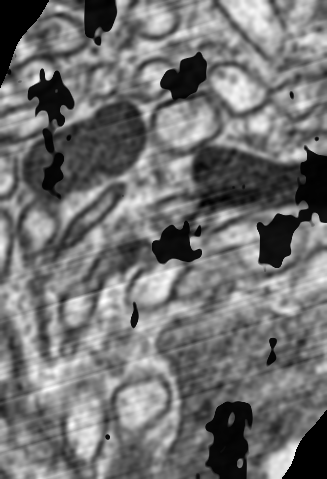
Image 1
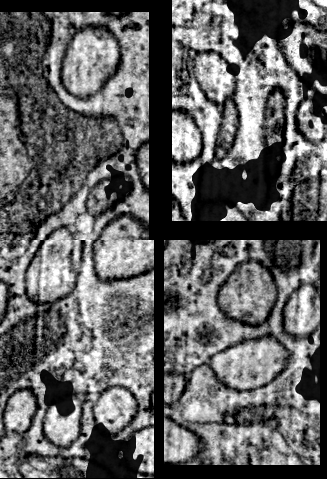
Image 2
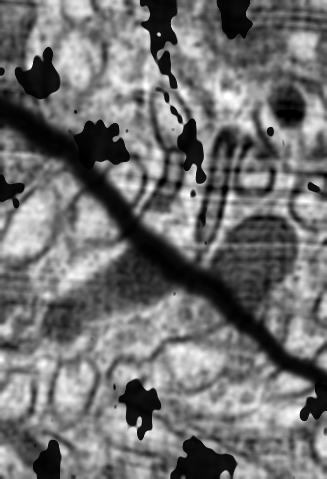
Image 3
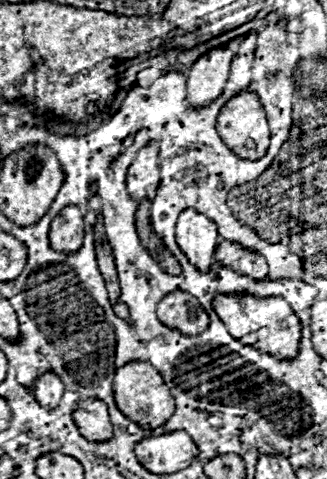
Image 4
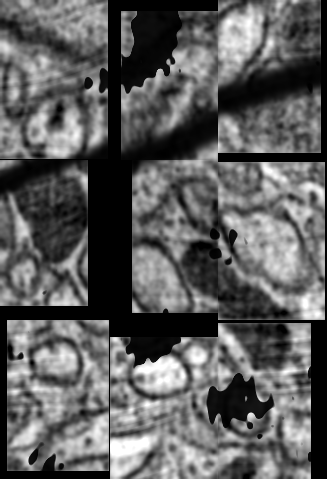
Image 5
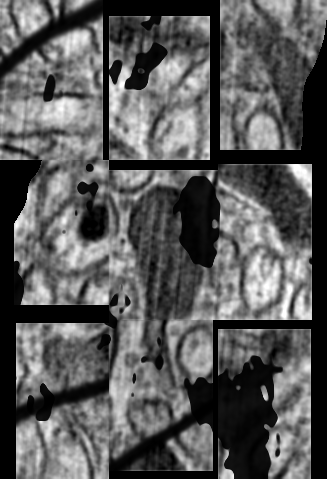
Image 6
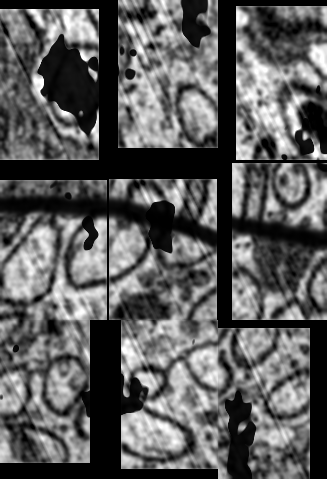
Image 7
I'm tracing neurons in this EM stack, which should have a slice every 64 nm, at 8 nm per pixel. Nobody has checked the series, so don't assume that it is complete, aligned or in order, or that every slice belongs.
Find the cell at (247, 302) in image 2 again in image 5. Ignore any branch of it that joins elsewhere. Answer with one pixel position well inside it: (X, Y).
(151, 278)

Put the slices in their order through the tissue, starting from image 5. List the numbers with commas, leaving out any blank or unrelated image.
5, 1, 4, 6, 3, 7, 2

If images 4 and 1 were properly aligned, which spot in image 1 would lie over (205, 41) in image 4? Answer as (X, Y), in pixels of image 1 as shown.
(61, 466)

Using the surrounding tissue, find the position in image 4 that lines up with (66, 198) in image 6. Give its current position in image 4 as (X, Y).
(1, 149)

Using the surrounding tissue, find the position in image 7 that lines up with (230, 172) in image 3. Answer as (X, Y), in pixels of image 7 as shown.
(267, 182)

